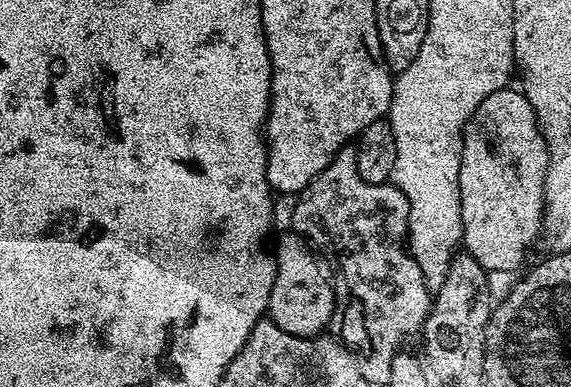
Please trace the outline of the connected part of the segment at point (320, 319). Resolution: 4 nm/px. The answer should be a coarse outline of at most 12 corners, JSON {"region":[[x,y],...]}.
{"region":[[283,233],[268,316],[321,335],[335,315],[331,279],[303,237]]}

